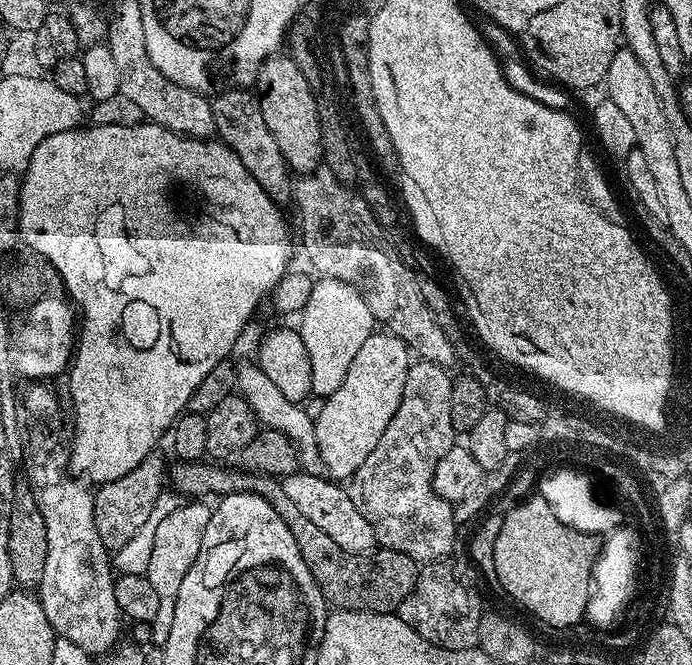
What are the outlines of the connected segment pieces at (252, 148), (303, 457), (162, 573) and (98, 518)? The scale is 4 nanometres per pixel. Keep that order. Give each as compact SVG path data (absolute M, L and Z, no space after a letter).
M240 86L229 89L229 92L220 92L211 97L216 136L226 147L232 148L238 158L242 158L242 166L254 174L262 190L266 190L273 200L284 202L287 196L289 199L293 195L294 180L287 162L282 158L282 150L278 150L278 142L274 142L274 134L270 134L266 127L266 118L262 118L259 99L255 91Z
M255 361L240 362L237 365L236 387L239 395L254 410L257 421L263 427L276 429L294 442L296 453L299 455L299 469L307 476L325 479L328 471L318 454L316 423L313 415L310 412L308 414L303 405L288 400Z
M208 502L181 503L162 522L158 522L158 530L154 530L154 546L148 559L148 580L158 593L158 614L151 622L152 644L163 646L166 638L170 638L170 626L174 626L174 606L178 598L178 590L182 587L182 578L190 574L190 566L198 558L202 550L202 534L206 534L206 522L210 522L213 505Z
M158 452L148 455L130 473L95 489L93 493L95 525L106 550L115 552L121 549L150 518L158 498L165 491L168 478L167 463L164 464L160 455Z

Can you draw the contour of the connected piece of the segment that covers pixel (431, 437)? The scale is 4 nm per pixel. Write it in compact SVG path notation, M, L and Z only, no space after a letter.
M417 359L409 363L406 374L406 390L402 390L402 402L398 402L398 410L394 418L390 418L390 426L386 426L386 434L378 438L378 446L370 450L366 462L358 466L358 470L347 481L346 487L354 506L364 508L368 516L372 512L380 512L380 508L436 508L443 499L436 493L432 485L434 470L446 454L446 450L454 447L458 433L450 422L450 390L453 377L449 369L436 365L434 361Z

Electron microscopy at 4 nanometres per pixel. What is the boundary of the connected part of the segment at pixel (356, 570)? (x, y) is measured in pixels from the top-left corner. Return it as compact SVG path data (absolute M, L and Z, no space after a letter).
M173 463L170 468L171 491L181 497L184 495L184 498L212 498L208 497L212 495L219 498L235 492L249 492L258 494L258 498L266 498L266 502L270 502L270 506L278 510L278 518L282 518L282 522L290 526L290 534L294 534L294 542L298 542L298 550L302 550L302 562L310 566L310 574L314 574L314 582L318 582L325 604L346 612L396 612L410 590L414 590L418 564L406 554L381 546L364 554L341 552L323 530L318 530L318 526L314 526L310 518L304 517L294 506L294 502L290 502L283 483L277 477L246 472L236 466L219 468L216 464L219 463Z

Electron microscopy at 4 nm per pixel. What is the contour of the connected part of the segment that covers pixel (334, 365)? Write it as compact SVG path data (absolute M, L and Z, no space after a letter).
M320 278L313 283L310 298L306 298L306 306L300 309L298 319L298 331L310 358L311 395L323 398L334 394L334 390L342 386L359 348L373 334L374 319L370 306L353 284L338 278Z

